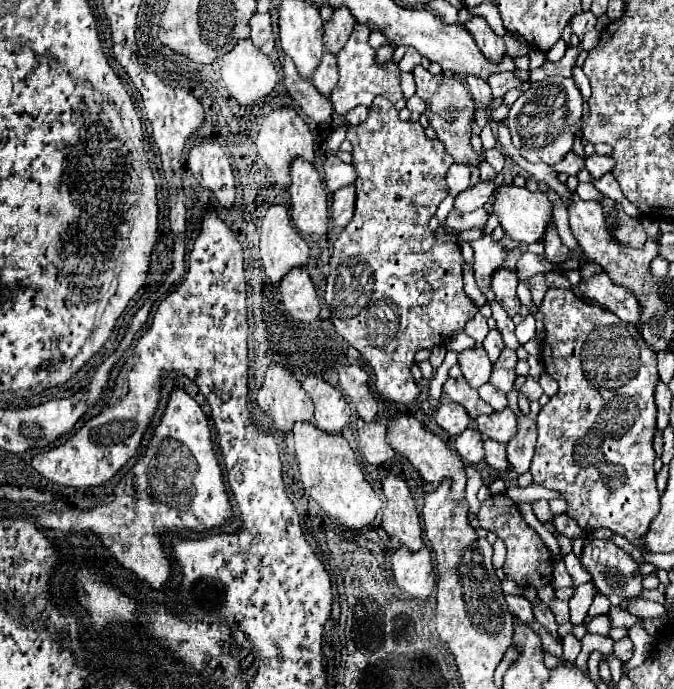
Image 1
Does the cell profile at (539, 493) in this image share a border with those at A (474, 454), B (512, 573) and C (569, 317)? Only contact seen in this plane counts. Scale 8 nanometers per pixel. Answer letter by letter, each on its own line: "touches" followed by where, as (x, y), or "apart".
A: apart
B: touches (511, 499)
C: touches (549, 488)

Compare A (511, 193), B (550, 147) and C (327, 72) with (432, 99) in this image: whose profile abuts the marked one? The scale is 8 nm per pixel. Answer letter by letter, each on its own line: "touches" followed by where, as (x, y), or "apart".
A: apart
B: apart
C: apart

